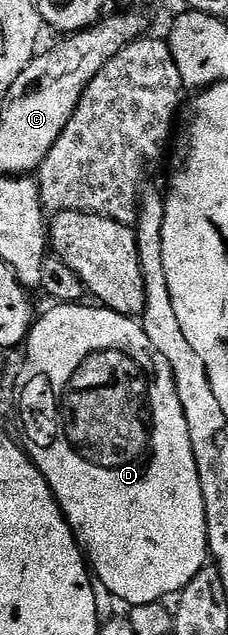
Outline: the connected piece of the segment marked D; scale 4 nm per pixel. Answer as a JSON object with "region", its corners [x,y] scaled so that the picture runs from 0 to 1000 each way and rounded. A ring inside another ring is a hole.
{"region":[[[425,479],[373,480],[219,480],[219,488],[184,501],[175,496],[149,506],[145,518],[132,520],[105,540],[110,609],[92,614],[92,665],[110,669],[114,696],[101,696],[101,707],[162,732],[162,742],[206,756],[224,775],[285,808],[285,817],[303,820],[320,843],[355,858],[404,902],[469,920],[469,926],[500,935],[518,950],[553,948],[553,956],[579,957],[789,937],[794,931],[820,926],[820,920],[838,920],[838,913],[855,913],[868,901],[921,883],[899,783],[855,731],[820,655],[803,636],[785,633],[776,605],[759,597],[750,573],[732,573],[732,561],[715,561],[675,548],[632,512],[596,499],[526,494]]]}

